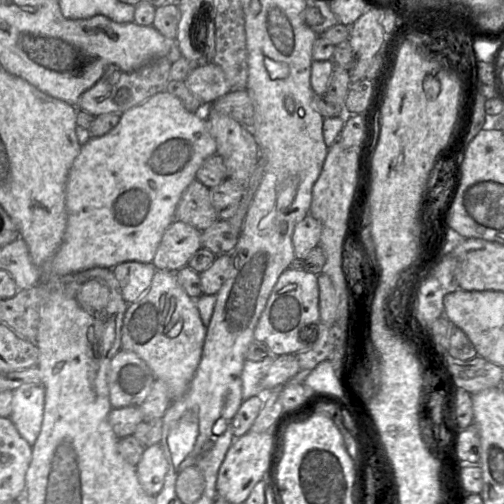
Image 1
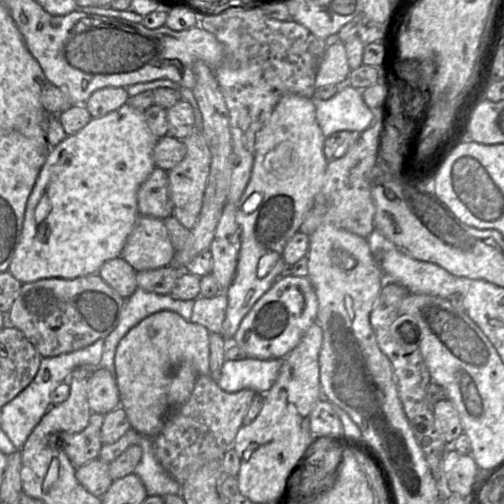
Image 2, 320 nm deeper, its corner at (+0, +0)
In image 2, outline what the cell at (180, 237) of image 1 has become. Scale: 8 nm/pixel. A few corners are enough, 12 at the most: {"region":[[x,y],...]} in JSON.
{"region":[[139,215],[121,257],[139,272],[172,265],[164,221]]}

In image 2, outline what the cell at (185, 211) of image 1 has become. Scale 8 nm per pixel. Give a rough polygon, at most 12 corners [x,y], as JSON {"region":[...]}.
{"region":[[153,169],[138,189],[139,215],[172,215],[166,171]]}

